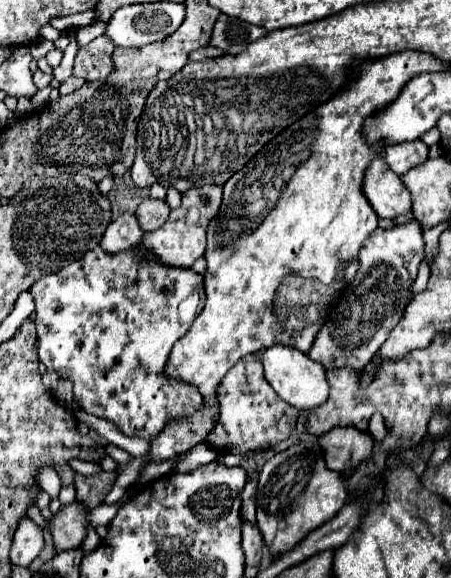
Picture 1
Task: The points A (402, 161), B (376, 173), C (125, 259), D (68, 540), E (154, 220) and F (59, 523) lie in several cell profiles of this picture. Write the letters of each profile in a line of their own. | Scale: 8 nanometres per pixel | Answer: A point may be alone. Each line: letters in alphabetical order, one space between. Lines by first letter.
A
B
C
D F
E

